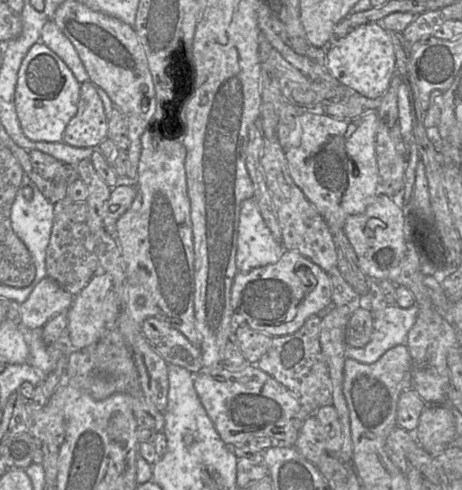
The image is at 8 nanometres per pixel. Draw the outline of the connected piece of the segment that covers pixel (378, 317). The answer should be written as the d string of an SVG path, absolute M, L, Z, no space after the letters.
M415 303L409 308L389 305L373 312L373 332L370 341L361 348L346 347L346 358L365 364L376 362L386 351L406 344L407 334L413 327L418 313Z

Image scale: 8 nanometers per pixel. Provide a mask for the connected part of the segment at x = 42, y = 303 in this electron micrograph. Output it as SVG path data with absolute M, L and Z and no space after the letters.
M46 276L34 287L27 300L20 304L20 324L29 329L42 328L52 317L67 312L72 305L73 299L73 295Z

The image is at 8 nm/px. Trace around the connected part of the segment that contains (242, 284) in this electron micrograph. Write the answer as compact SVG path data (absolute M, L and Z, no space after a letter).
M285 250L275 264L239 272L231 290L232 318L236 326L246 326L271 337L293 334L308 318L332 302L330 276L295 250Z

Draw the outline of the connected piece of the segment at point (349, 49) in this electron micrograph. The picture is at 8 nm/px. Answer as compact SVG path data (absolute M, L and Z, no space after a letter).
M382 22L364 24L351 29L345 38L327 46L326 66L331 75L353 92L367 98L382 98L395 74L395 53Z

